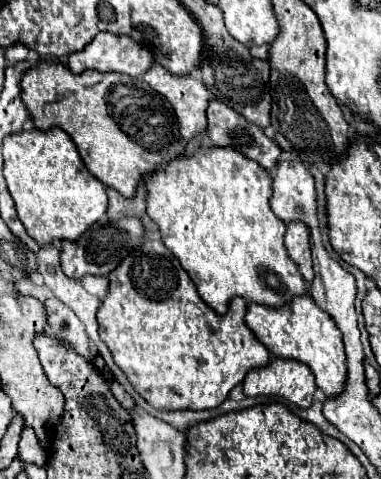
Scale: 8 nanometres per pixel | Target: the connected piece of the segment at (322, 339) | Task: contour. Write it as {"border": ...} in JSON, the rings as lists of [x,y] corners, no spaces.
{"border":[[[307,295],[297,297],[295,301],[279,309],[265,305],[249,305],[245,321],[269,353],[279,359],[297,359],[305,363],[315,375],[315,383],[325,393],[325,397],[337,397],[345,391],[347,365],[341,331],[335,327],[333,319],[315,305],[313,299],[309,299]]]}

